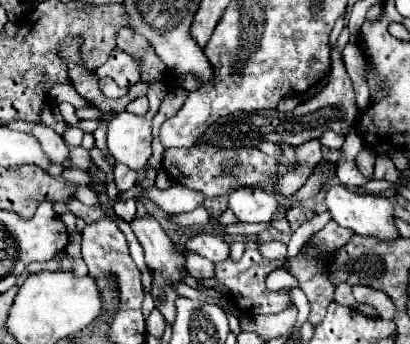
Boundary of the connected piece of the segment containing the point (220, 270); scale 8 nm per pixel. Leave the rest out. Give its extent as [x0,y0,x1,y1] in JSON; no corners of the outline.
[201,240,291,314]

